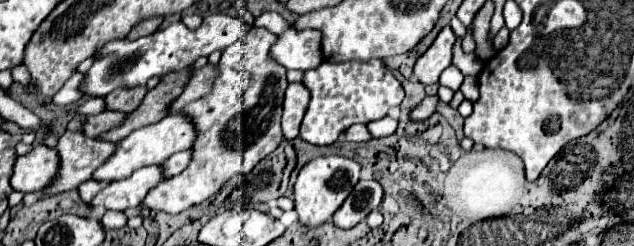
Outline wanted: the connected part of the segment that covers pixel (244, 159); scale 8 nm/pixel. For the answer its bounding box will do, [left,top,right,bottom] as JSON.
[142,27,288,215]

